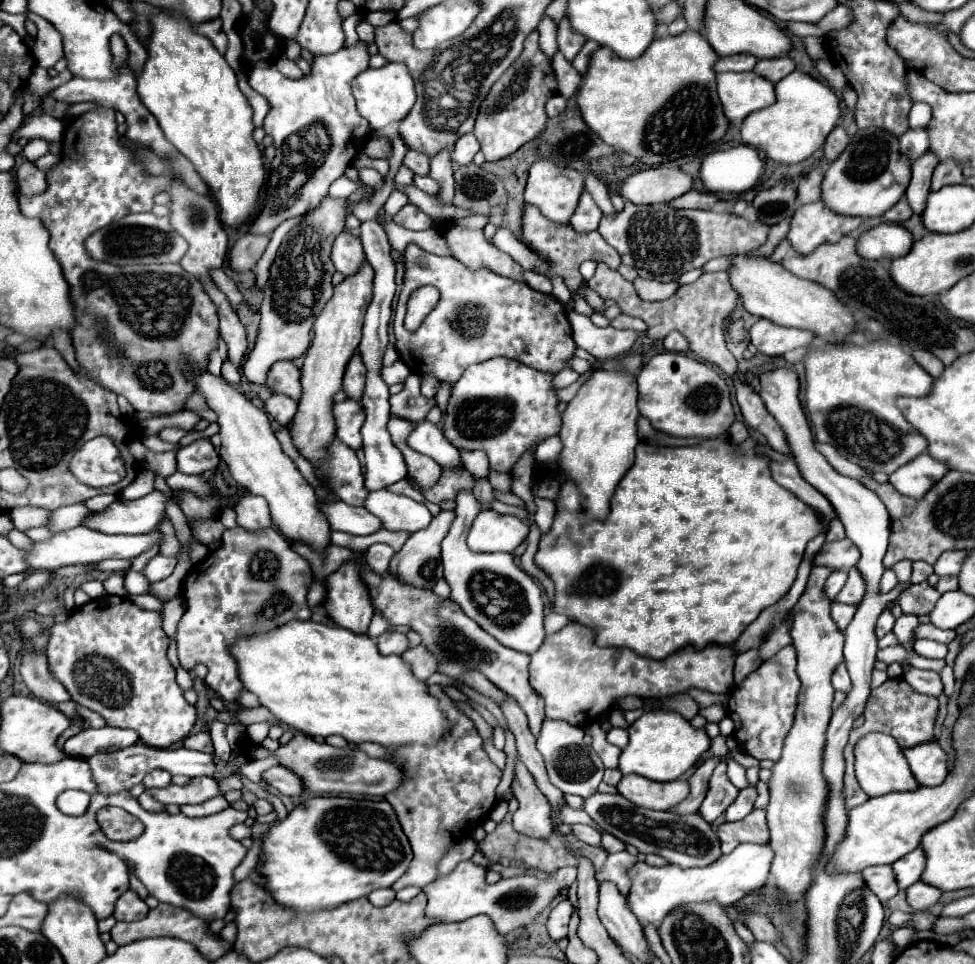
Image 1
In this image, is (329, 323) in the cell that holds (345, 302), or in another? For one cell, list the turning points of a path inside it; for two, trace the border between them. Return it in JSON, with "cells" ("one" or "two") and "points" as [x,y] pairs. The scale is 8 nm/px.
{"cells":"one","points":[[338,313]]}

